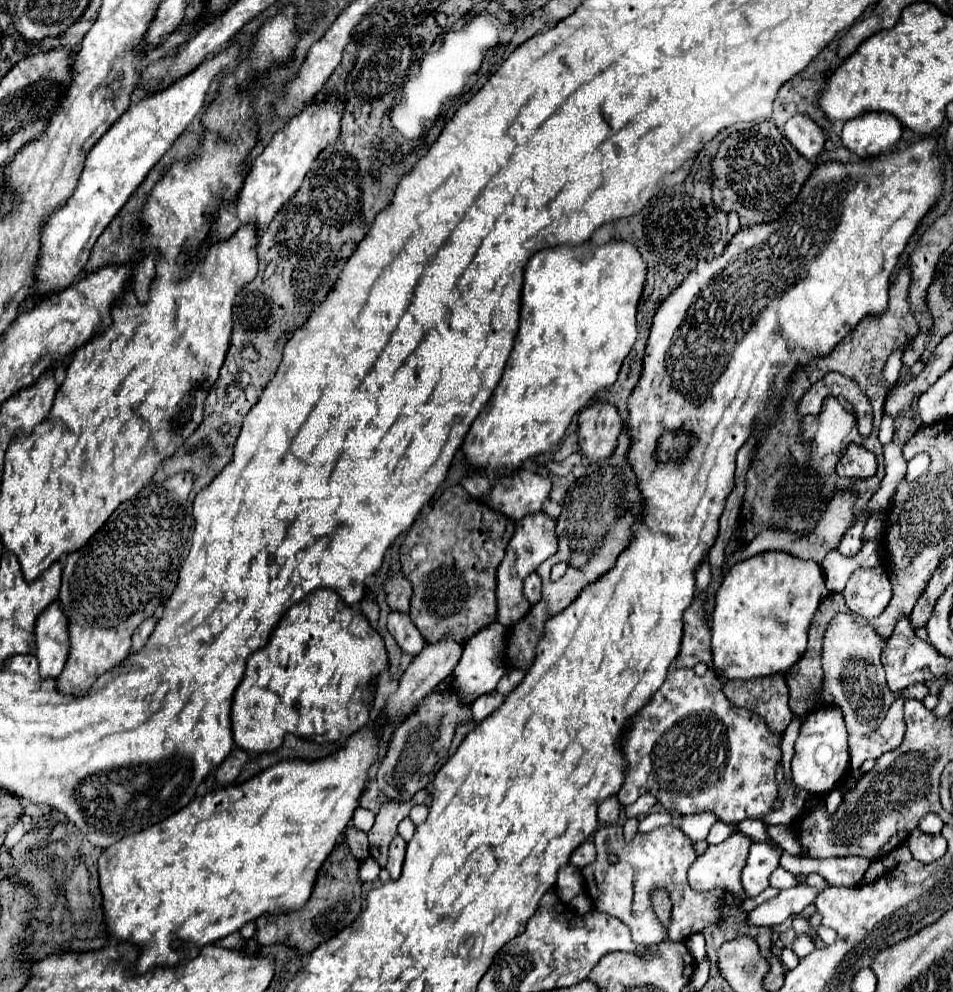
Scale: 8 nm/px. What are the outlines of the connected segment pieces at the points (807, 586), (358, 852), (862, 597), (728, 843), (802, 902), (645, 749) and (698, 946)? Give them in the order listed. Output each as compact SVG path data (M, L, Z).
M767 551L735 563L717 589L715 617L711 615L711 653L717 673L725 679L755 679L787 671L803 657L809 623L825 595L829 595L825 577L815 561L805 561L783 551Z
M349 827L347 833L345 833L345 839L349 843L351 853L357 859L367 859L369 857L369 841L367 841L367 835L363 831L357 831L357 829Z
M883 567L857 569L843 589L845 605L859 617L873 619L883 613L891 601L891 583Z
M735 833L719 845L709 845L707 853L697 857L689 869L689 883L695 891L723 889L733 893L739 901L747 901L741 885L741 869L745 867L747 851L753 841Z
M799 885L787 891L781 891L779 897L755 907L749 913L749 923L759 927L775 927L787 917L801 913L809 903L817 899L817 891L809 885Z
M673 669L623 735L621 749L627 759L627 777L617 799L627 807L643 793L651 793L667 811L681 815L713 811L723 823L763 819L779 795L775 769L781 761L781 739L767 729L759 715L735 707L723 695L721 679L713 671L697 677L693 669Z
M693 933L693 935L687 939L687 947L689 947L689 951L691 951L691 955L693 955L695 959L705 957L705 939L703 939L701 933Z

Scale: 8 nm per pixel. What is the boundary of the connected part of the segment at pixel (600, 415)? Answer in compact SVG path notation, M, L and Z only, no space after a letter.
M593 403L579 413L579 451L591 463L599 463L613 455L623 421L611 403Z

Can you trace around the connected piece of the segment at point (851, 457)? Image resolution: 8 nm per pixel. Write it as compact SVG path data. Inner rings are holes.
M849 445L845 455L837 463L837 475L853 481L867 479L877 472L877 460L873 453L859 445Z

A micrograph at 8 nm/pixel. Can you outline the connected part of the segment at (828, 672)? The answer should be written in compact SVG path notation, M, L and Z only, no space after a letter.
M829 631L827 643L823 643L823 695L821 705L837 705L843 709L847 731L849 731L849 763L851 769L857 771L867 759L877 759L887 751L893 751L901 745L905 735L903 721L903 703L905 699L923 699L929 695L929 687L925 683L911 685L901 691L893 701L893 695L885 687L885 675L881 665L881 649L885 647L885 639L877 635L877 631Z

